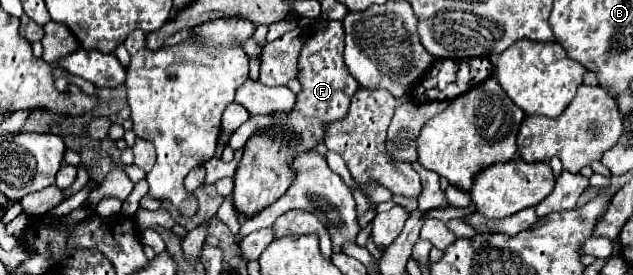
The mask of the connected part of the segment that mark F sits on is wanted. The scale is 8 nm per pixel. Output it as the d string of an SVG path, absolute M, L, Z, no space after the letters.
M326 21L324 29L316 29L306 33L306 43L302 45L298 57L298 81L302 91L296 95L294 111L274 113L278 119L270 129L258 129L244 145L242 159L238 163L234 175L234 205L236 209L252 217L258 211L272 205L284 191L290 187L290 179L294 179L294 171L290 171L290 159L294 155L302 155L324 143L326 125L336 123L348 115L350 99L360 89L356 79L346 71L344 63L344 27L342 21Z

